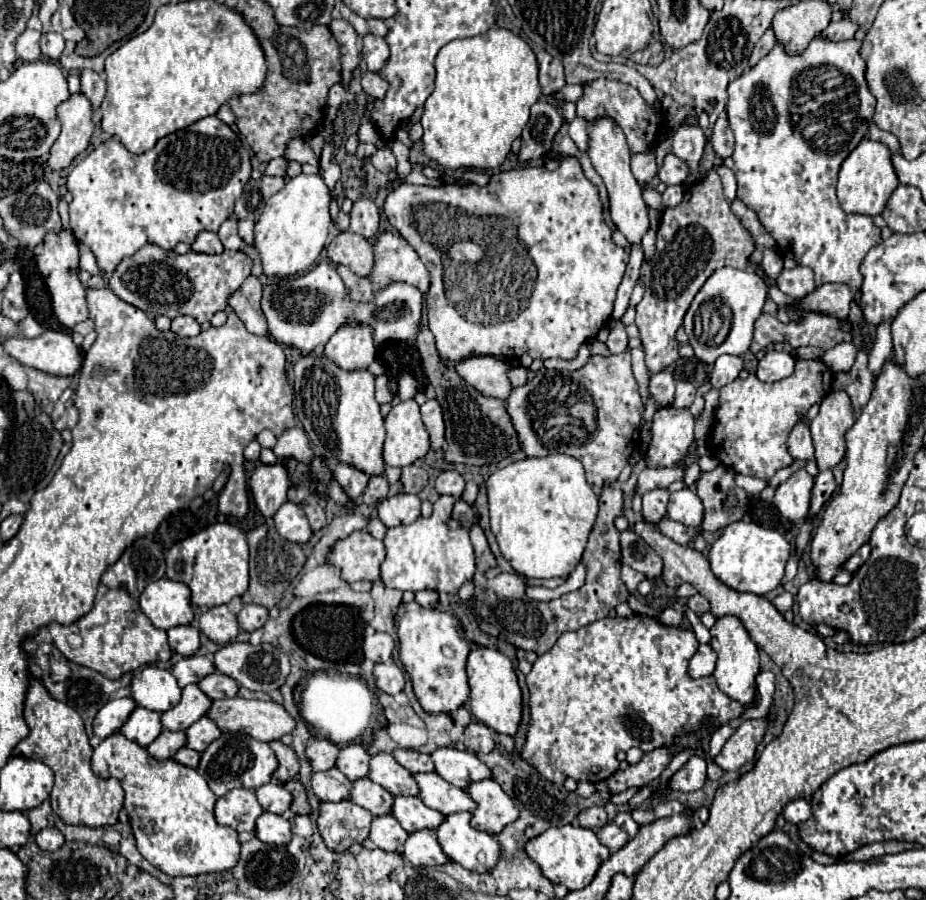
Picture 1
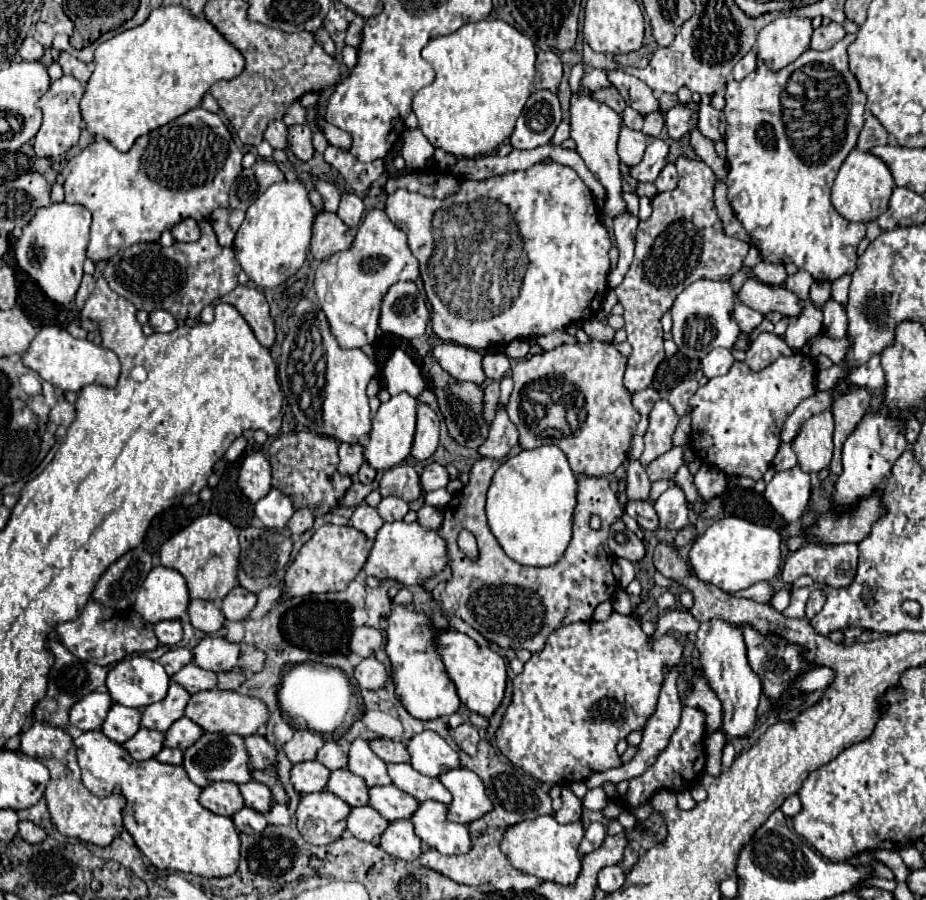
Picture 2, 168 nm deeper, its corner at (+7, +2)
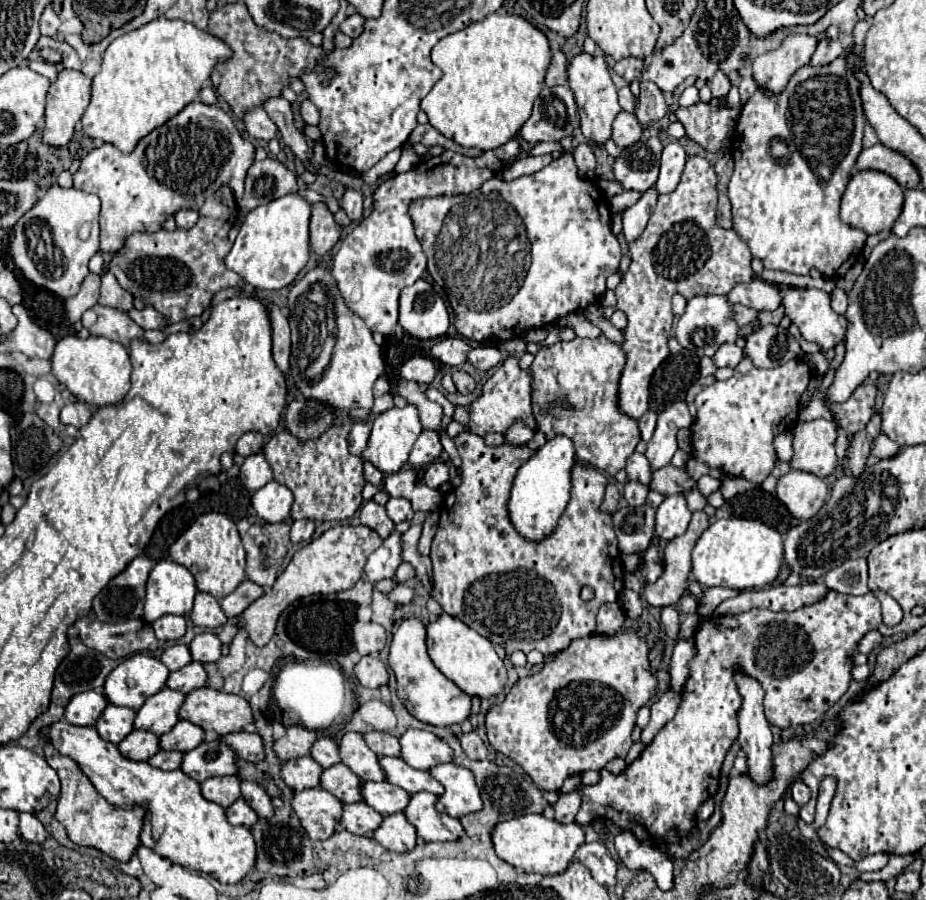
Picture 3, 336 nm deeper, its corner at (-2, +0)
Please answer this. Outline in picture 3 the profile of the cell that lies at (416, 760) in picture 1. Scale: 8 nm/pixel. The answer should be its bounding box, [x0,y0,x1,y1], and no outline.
[364,730,400,756]

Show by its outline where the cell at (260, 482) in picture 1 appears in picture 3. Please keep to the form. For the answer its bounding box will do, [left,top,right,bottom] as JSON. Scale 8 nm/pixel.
[240,454,272,492]

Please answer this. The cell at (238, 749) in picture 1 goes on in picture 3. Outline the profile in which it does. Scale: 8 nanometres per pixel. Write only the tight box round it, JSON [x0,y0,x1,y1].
[182,738,238,784]

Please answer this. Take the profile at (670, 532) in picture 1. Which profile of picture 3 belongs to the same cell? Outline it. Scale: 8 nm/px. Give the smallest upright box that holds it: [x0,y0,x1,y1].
[624,482,648,506]

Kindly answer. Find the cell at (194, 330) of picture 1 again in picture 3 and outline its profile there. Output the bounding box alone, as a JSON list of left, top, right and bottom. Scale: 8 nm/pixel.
[128,306,168,330]

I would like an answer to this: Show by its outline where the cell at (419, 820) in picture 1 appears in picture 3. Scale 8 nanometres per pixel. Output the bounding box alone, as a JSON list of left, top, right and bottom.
[362,782,410,816]

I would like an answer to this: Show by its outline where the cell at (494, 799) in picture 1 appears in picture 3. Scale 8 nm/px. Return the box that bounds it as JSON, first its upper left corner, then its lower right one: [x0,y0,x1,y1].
[430,762,482,818]

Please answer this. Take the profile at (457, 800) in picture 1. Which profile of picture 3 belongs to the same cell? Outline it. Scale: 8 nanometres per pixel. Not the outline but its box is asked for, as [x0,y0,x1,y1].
[380,758,442,794]

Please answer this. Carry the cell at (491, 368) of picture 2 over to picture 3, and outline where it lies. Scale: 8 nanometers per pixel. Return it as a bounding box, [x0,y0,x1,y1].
[468,346,502,370]

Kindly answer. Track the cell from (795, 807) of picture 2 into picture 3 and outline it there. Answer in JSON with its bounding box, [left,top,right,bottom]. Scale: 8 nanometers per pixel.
[790,782,810,806]

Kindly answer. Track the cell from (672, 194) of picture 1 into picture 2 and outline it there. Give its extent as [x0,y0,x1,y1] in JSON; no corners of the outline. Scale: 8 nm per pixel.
[653,162,677,192]

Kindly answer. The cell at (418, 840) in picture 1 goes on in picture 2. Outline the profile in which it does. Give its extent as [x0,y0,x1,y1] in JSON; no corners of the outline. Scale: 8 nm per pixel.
[379,820,423,860]

